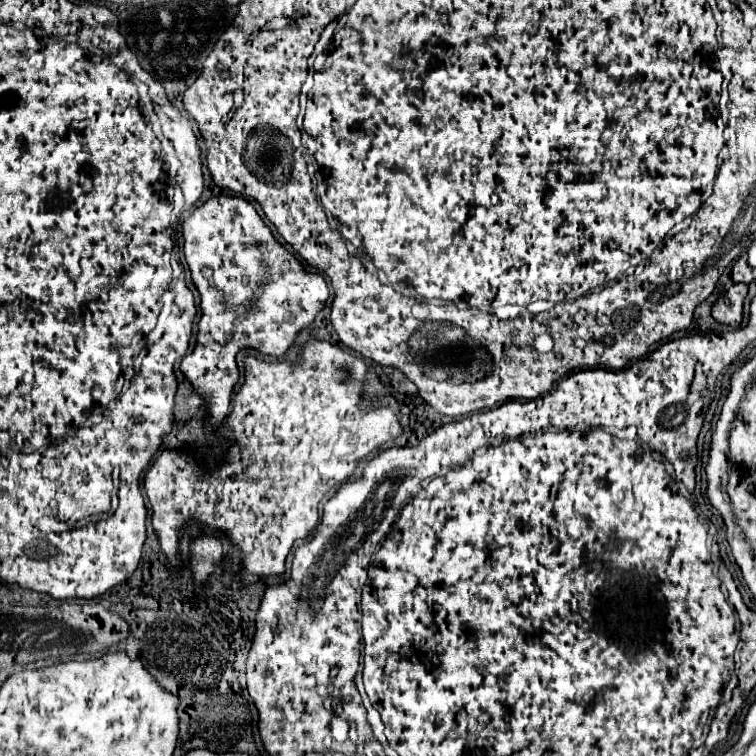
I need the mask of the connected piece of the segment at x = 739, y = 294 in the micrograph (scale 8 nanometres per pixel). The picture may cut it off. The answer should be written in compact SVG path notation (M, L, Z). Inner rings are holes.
M739 283L739 285L733 285L731 289L727 289L725 295L721 295L711 309L713 319L719 321L719 323L733 325L733 327L739 325L741 317L743 317L745 295L747 295L747 285L745 283Z

